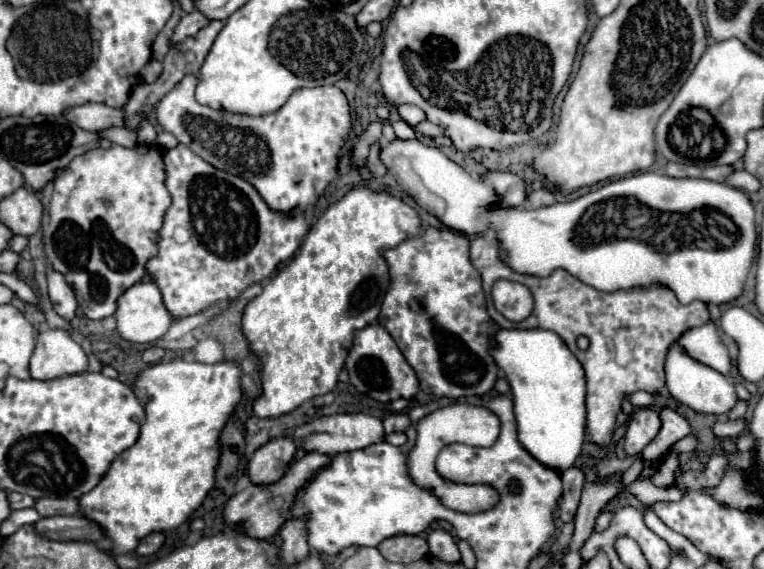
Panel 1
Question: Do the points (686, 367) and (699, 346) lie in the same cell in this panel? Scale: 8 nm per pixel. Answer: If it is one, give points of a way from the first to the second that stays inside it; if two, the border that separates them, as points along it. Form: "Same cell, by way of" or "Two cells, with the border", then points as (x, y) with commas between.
Two cells, with the border (676, 347), (682, 349), (696, 362), (705, 364), (717, 370), (725, 377), (730, 378)

